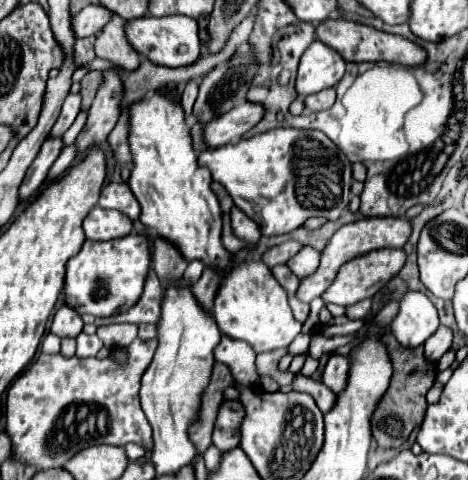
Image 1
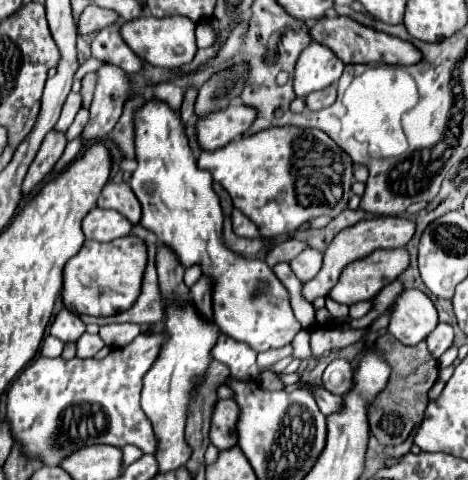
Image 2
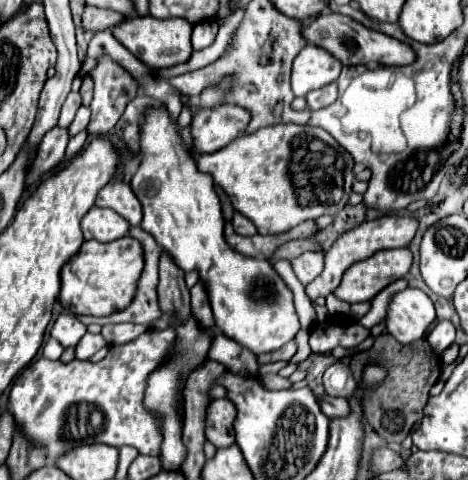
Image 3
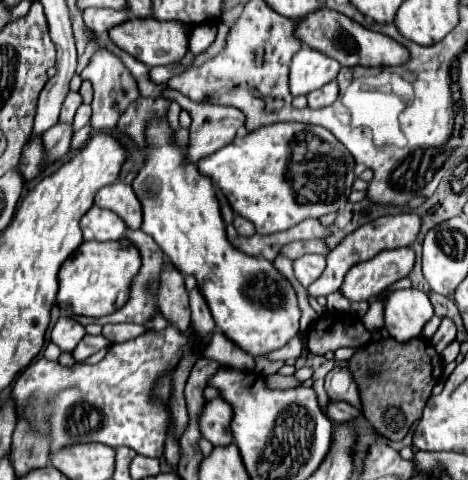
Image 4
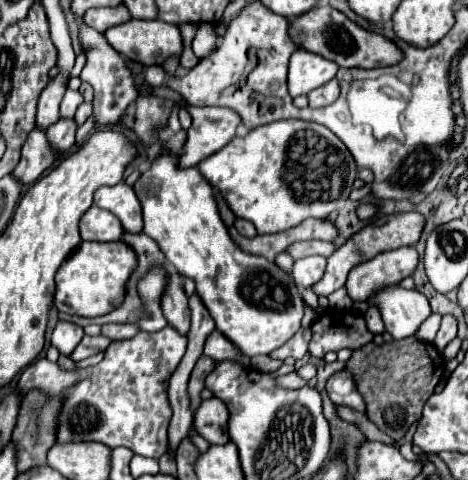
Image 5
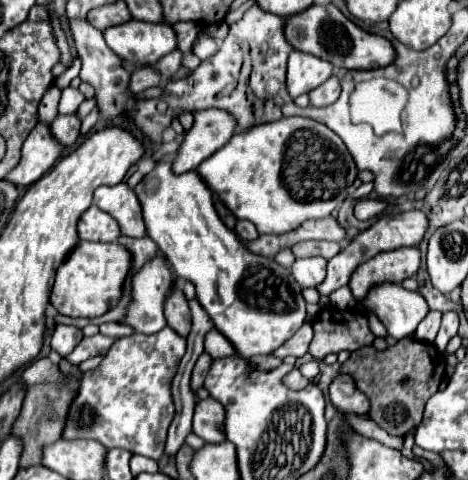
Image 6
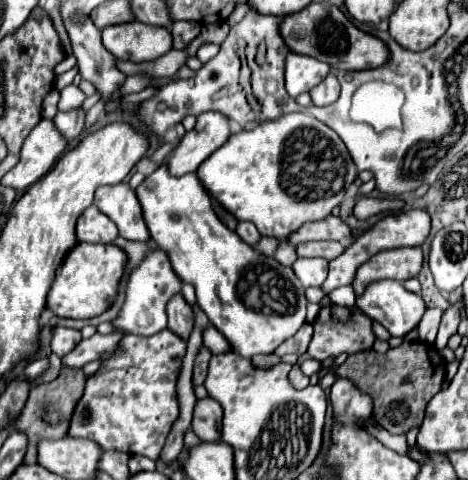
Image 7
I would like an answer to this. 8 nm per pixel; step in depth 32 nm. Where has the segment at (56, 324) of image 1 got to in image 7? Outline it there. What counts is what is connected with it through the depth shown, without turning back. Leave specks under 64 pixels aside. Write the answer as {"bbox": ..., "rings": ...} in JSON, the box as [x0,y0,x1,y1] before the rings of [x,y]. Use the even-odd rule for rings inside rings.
{"bbox":[52,328,82,358],"rings":[[[56,328],[52,336],[52,352],[60,358],[64,358],[68,352],[74,350],[74,346],[82,340],[78,330],[72,328]]]}

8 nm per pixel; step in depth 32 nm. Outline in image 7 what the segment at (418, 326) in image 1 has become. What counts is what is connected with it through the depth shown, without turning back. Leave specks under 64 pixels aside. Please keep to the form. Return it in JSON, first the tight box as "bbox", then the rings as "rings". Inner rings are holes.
{"bbox":[356,280,426,336],"rings":[[[378,280],[368,284],[362,296],[356,298],[356,306],[374,322],[382,324],[392,336],[406,336],[418,326],[426,312],[424,300],[408,292],[402,282]]]}

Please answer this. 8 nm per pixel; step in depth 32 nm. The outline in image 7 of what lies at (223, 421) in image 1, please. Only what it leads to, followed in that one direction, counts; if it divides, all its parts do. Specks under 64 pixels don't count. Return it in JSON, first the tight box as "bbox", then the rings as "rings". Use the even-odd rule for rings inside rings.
{"bbox":[192,396,222,442],"rings":[[[210,396],[198,400],[192,418],[194,434],[204,442],[216,442],[220,440],[220,424],[222,424],[222,406]]]}

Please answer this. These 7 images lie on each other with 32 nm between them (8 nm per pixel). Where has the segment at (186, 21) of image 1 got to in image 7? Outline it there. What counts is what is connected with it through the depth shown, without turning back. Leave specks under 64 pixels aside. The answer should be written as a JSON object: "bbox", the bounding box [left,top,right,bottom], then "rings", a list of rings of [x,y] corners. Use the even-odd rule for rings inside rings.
{"bbox":[102,20,172,62],"rings":[[[134,20],[104,28],[102,44],[116,60],[148,62],[172,50],[172,34],[168,28],[156,28]]]}

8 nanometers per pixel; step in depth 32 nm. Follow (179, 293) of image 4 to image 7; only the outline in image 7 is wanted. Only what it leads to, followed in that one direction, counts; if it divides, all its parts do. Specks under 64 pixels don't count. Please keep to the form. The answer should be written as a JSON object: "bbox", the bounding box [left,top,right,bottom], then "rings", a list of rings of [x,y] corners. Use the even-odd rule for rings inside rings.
{"bbox":[168,296,194,340],"rings":[[[176,296],[168,302],[168,328],[182,340],[188,340],[194,328],[194,310],[182,296]]]}

